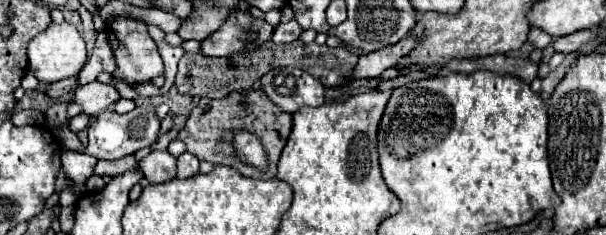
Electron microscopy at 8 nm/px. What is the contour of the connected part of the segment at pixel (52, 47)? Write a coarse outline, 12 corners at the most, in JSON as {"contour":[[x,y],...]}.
{"contour":[[52,22],[28,44],[40,82],[76,76],[86,64],[82,34]]}

